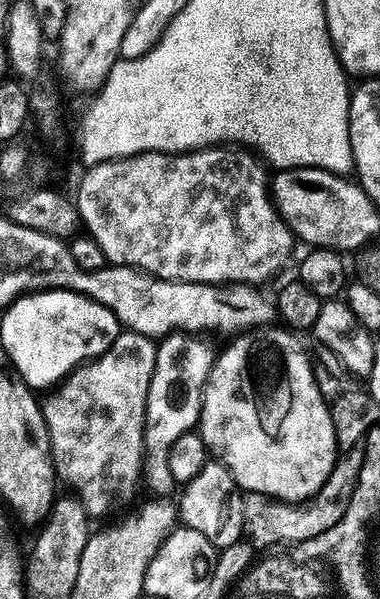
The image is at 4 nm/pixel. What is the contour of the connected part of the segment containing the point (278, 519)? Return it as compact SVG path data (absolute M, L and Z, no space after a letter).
M360 445L356 446L346 446L337 455L337 462L331 468L331 476L327 476L327 480L323 484L323 488L319 488L319 492L313 495L312 498L306 498L303 502L283 502L275 498L268 498L266 494L260 494L259 492L248 492L240 499L239 509L241 511L241 528L244 537L248 539L254 547L260 548L260 546L273 546L269 548L277 548L280 542L285 542L284 544L296 544L302 542L303 540L311 540L311 536L319 536L323 532L327 532L327 528L335 528L335 524L339 524L339 520L343 520L343 512L347 512L347 504L351 500L351 496L355 492L355 484L359 480L359 468L363 464L363 449Z

